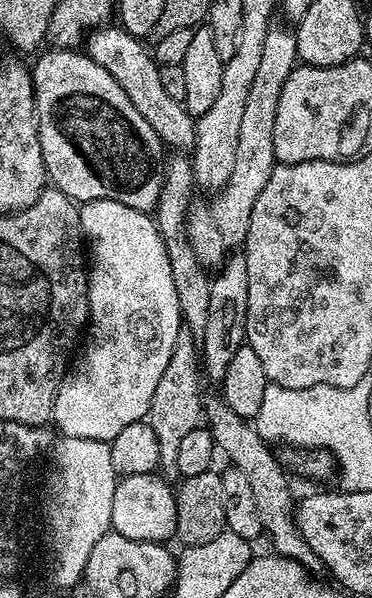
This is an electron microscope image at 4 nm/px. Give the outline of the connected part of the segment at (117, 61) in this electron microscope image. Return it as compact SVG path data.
M102 26L88 33L88 44L87 55L99 62L99 66L103 66L103 70L107 70L107 74L119 82L119 86L123 86L123 94L127 94L135 110L139 110L139 114L151 122L151 130L159 134L161 143L173 150L192 149L197 133L195 117L186 110L182 101L171 98L163 91L163 81L159 79L161 65L154 60L152 51L144 48L141 45L144 43L138 37L120 26Z

